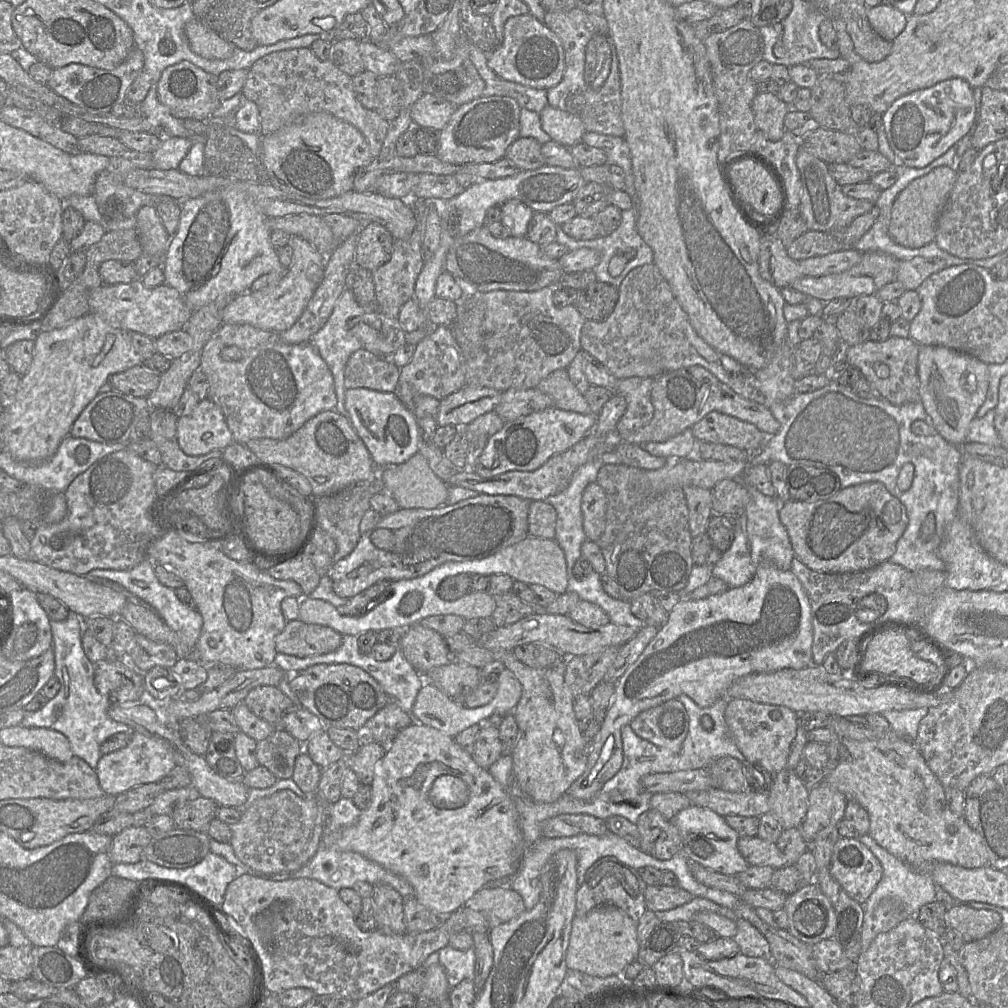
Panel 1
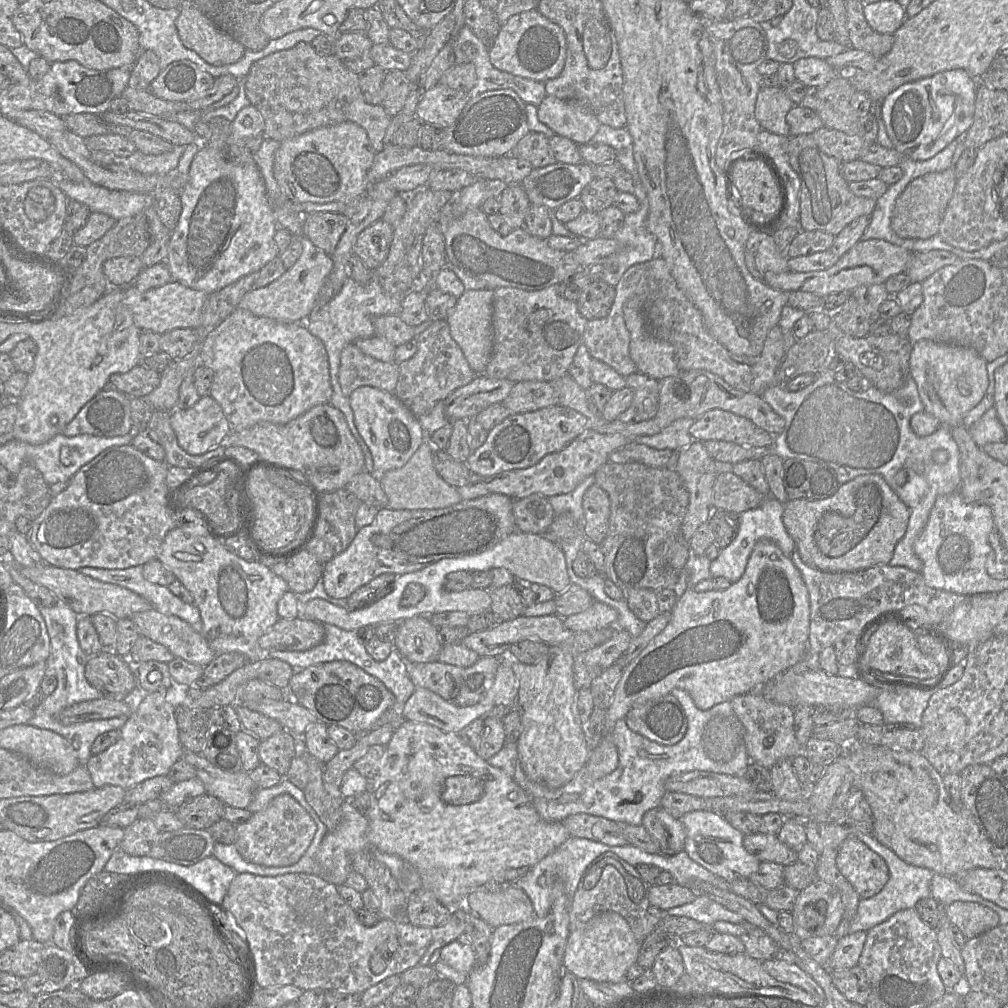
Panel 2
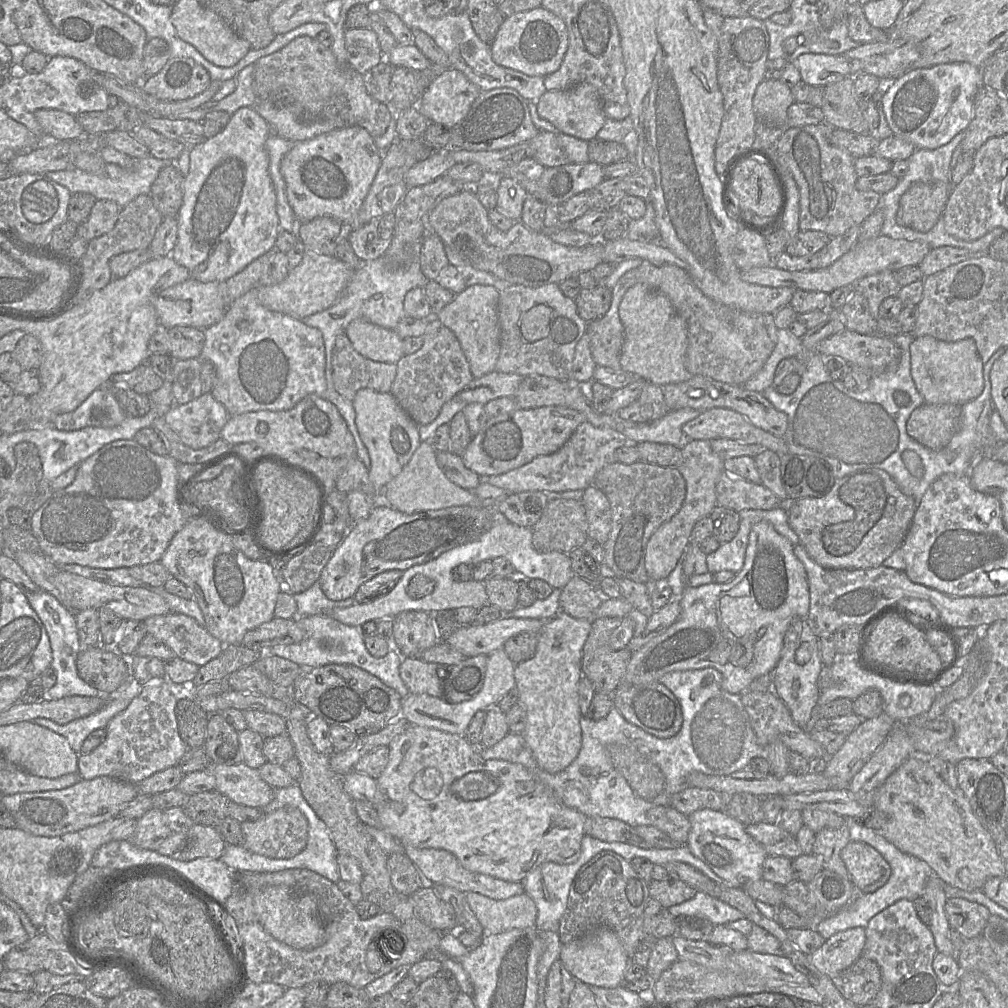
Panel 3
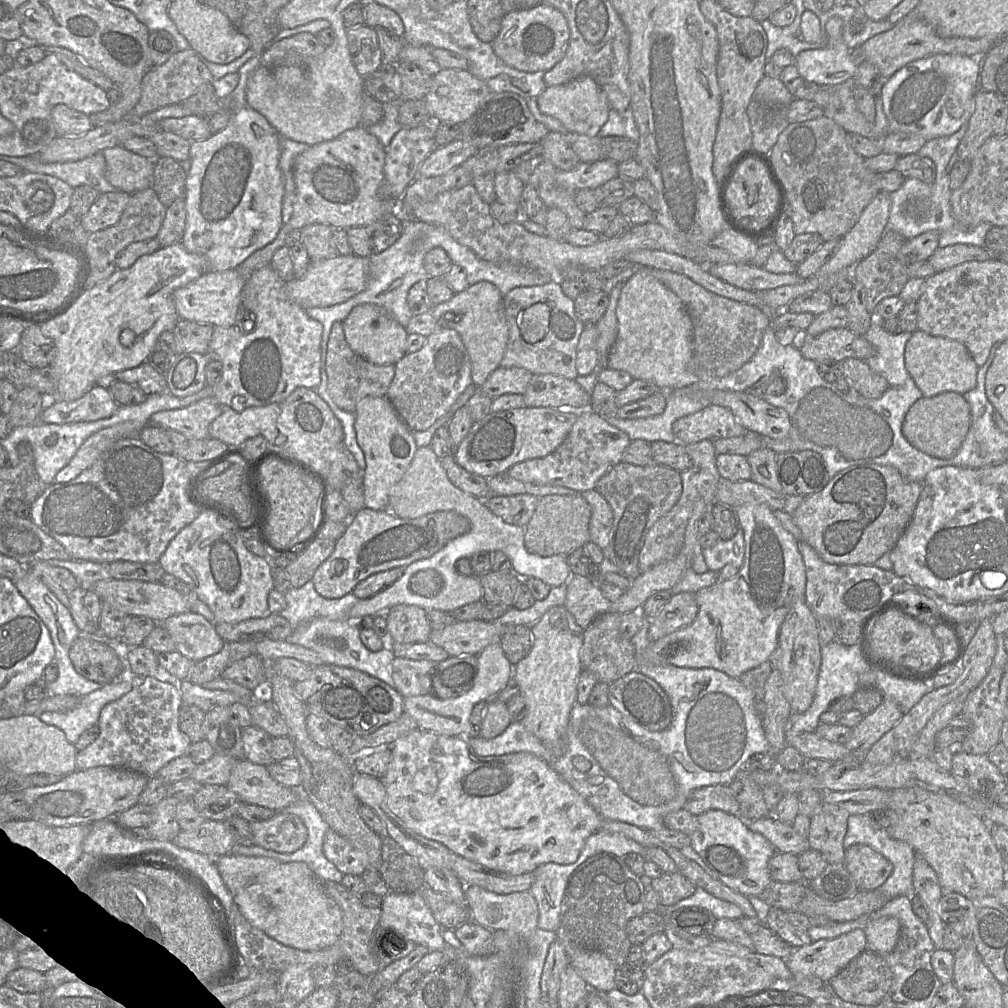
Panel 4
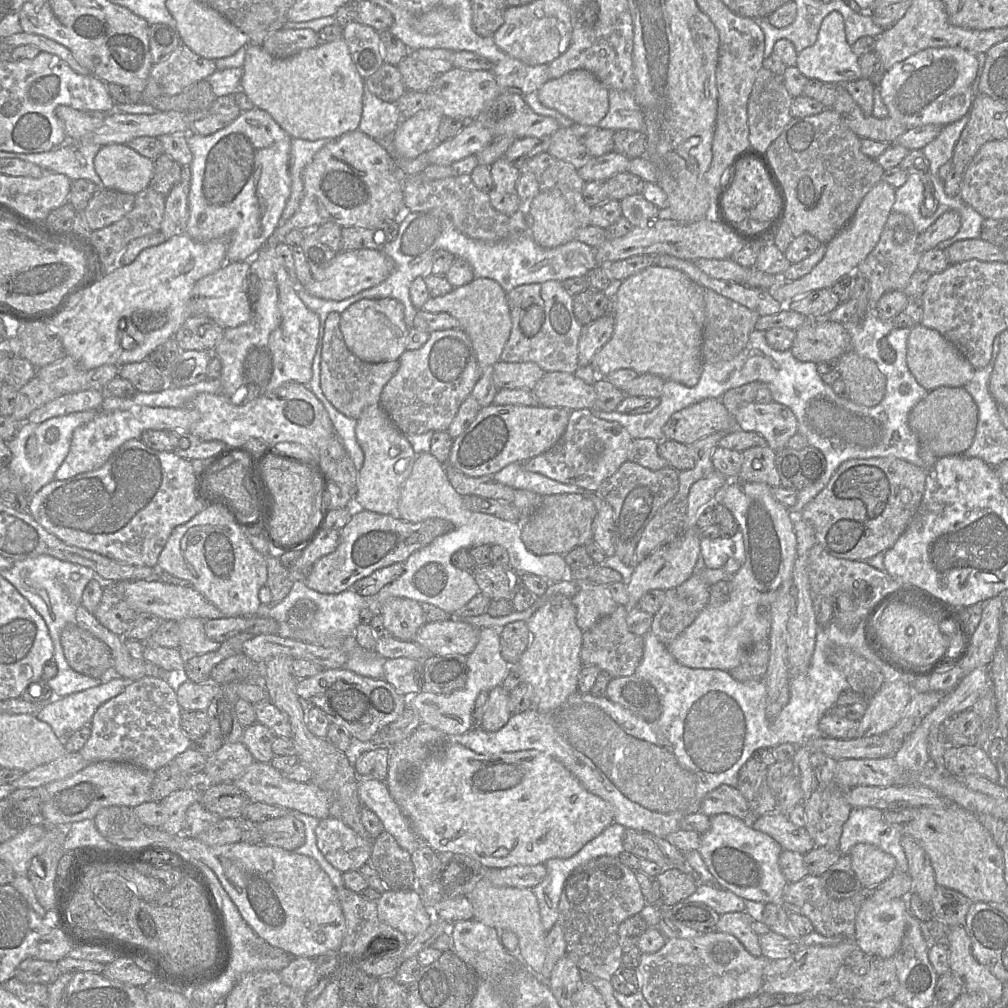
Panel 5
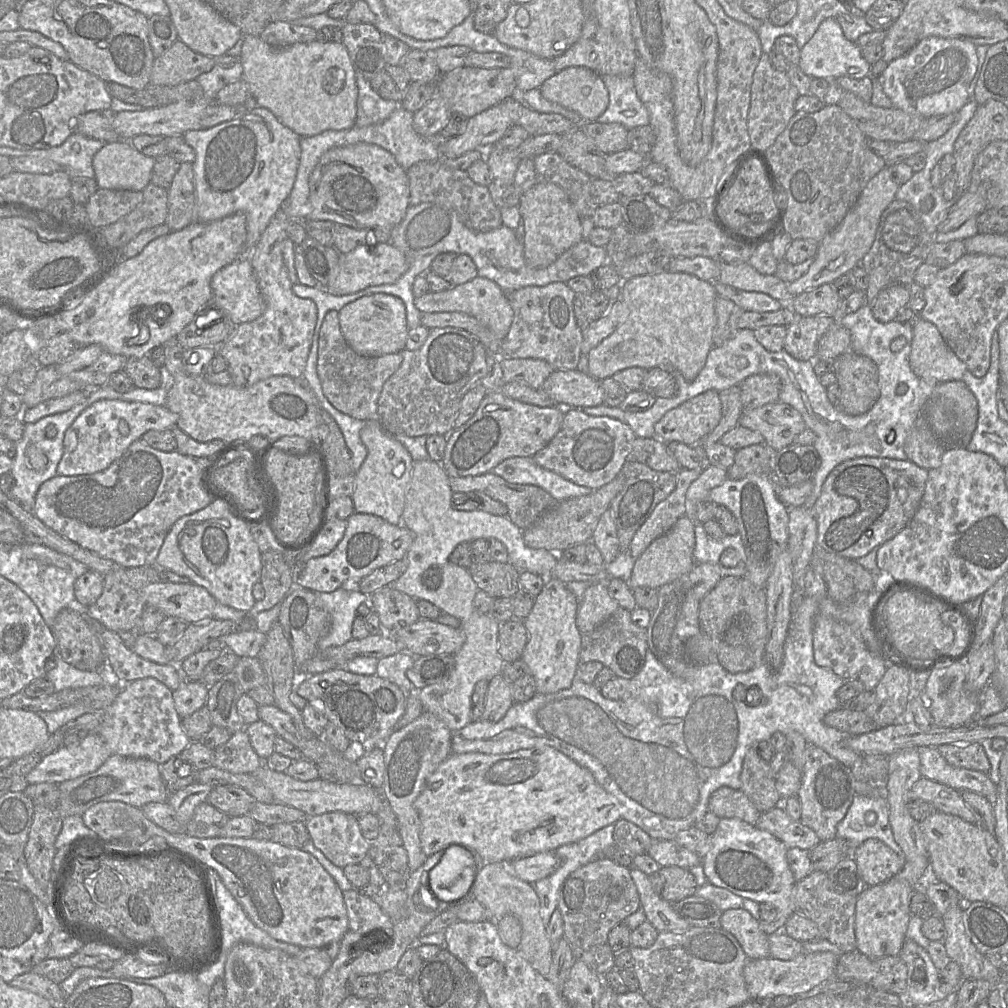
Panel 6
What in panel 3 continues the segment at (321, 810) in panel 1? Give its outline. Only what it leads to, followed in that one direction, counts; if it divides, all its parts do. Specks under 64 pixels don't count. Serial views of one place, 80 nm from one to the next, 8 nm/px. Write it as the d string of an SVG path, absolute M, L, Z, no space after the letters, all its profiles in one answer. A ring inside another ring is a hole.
M283 807L269 814L264 813L255 821L241 822L241 829L245 848L272 859L293 858L306 847L308 840L307 818L295 807Z

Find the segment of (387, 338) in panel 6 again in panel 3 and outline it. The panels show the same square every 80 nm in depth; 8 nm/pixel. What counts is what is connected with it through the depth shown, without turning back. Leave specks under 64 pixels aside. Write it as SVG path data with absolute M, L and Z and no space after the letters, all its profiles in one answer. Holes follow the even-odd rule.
M364 318L354 319L345 331L353 348L375 362L397 364L404 356L403 339L391 329Z

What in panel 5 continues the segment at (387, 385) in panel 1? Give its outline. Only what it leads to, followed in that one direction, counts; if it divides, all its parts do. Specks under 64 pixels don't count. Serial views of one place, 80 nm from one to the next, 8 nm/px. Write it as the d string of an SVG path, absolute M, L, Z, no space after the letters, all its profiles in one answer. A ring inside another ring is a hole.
M331 312L325 321L320 362L320 385L325 397L342 414L358 420L364 409L379 404L385 385L399 368L399 361L369 363L360 360L347 348L340 330L340 314Z

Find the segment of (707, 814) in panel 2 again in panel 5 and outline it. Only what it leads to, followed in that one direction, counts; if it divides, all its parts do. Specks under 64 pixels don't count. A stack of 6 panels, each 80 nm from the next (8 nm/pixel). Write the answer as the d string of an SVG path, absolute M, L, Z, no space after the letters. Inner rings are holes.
M721 813L710 817L710 829L701 835L698 849L715 884L742 899L764 904L781 904L787 881L780 871L778 859L783 848L769 835L752 828L749 822Z

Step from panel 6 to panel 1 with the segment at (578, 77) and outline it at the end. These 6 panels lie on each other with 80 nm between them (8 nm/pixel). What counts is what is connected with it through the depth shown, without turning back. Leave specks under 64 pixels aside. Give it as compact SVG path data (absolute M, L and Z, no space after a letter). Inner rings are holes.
M549 104L539 115L542 128L551 136L551 140L568 148L582 142L586 131L578 116L553 108Z

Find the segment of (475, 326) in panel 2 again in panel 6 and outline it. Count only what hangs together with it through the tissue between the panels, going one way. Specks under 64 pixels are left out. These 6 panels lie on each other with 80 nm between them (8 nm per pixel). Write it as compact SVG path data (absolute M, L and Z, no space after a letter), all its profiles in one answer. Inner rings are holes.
M476 276L463 284L451 285L450 288L440 292L428 291L423 296L415 297L414 304L422 313L464 312L474 316L499 341L505 339L513 320L513 310L508 301L508 295L494 281L481 276Z

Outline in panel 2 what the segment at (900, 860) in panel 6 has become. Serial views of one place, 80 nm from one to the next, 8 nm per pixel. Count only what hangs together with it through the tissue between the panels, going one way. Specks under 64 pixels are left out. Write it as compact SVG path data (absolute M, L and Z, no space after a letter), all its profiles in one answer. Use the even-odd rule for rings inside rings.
M848 837L841 844L836 865L860 899L876 895L889 880L885 860L857 837Z

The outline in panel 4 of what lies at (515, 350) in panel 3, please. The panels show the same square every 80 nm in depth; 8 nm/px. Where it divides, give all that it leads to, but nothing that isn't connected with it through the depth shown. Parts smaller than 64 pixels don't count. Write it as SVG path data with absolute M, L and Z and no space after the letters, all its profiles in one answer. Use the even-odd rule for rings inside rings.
M553 280L543 285L515 287L503 296L503 305L509 336L500 367L524 368L533 375L554 374L570 380L576 379L576 348L585 324L575 315L574 300L563 293L561 282ZM535 303L547 303L551 312L546 335L542 340L531 344L523 339L519 326L523 312Z

